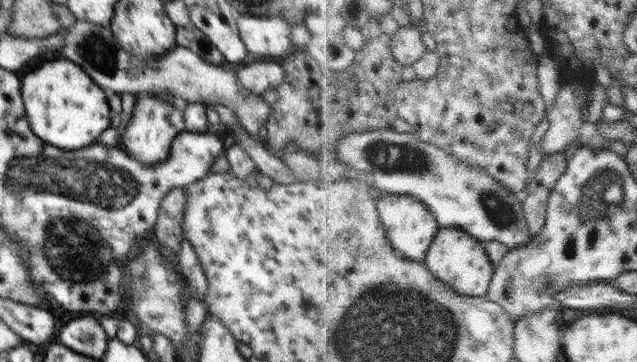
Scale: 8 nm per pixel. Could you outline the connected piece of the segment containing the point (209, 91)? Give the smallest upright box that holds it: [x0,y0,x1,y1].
[55,18,272,140]

